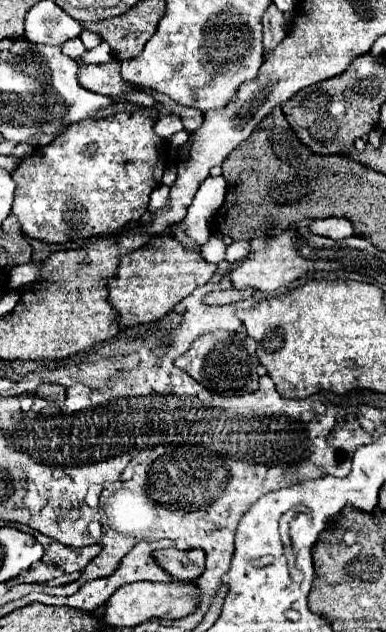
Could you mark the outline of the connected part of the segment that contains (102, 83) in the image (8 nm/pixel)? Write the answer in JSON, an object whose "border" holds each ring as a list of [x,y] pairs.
{"border":[[[109,61],[103,65],[79,63],[79,83],[101,95],[123,95],[133,89],[131,83],[121,79],[119,61]]]}

